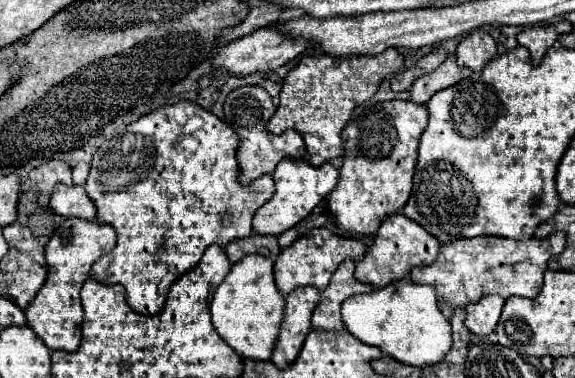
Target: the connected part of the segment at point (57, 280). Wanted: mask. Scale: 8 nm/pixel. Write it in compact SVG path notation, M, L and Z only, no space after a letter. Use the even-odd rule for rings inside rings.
M65 218L61 226L51 236L45 258L49 266L47 280L43 288L37 292L35 300L25 308L27 324L35 330L35 334L51 348L51 350L65 350L75 352L81 344L81 322L83 322L83 308L79 300L79 290L91 274L91 266L103 254L107 254L117 242L117 234L107 224L85 224L83 220Z

